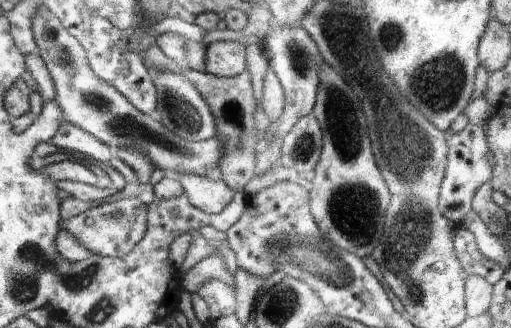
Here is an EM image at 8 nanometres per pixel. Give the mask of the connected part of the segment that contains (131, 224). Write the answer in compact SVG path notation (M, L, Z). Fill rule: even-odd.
M132 198L132 200L126 200L124 206L128 204L138 204L142 208L116 208L112 204L104 204L104 206L98 206L94 208L94 214L92 210L78 216L76 220L70 220L70 226L66 226L68 222L64 222L63 228L72 231L82 242L97 255L104 255L107 257L127 257L134 248L144 240L144 236L148 234L149 229L149 216L150 208L140 200L140 198ZM92 216L94 216L94 228L92 228Z

